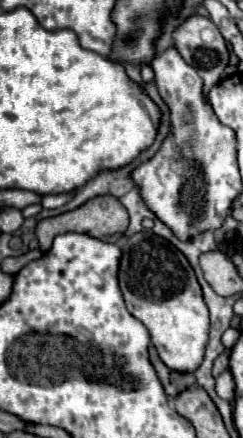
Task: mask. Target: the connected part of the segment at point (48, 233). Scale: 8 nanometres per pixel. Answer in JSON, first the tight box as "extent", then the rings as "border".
{"extent":[36,195,128,253],"border":[[[102,195],[102,197],[94,197],[90,199],[88,203],[84,203],[82,207],[74,209],[74,211],[68,211],[68,213],[62,213],[58,217],[48,217],[48,219],[42,219],[38,225],[36,225],[36,237],[38,237],[38,243],[40,243],[40,251],[46,253],[54,241],[56,235],[60,233],[84,233],[84,235],[90,235],[94,239],[102,239],[106,243],[116,243],[122,233],[126,231],[128,227],[128,213],[126,209],[122,207],[122,203],[116,199],[116,197],[110,197],[110,195]]]}

